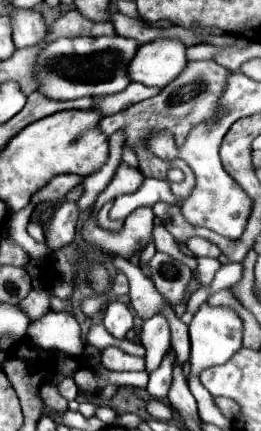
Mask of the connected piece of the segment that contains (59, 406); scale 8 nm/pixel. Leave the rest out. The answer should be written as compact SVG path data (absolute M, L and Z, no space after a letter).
M44 384L44 386L40 388L40 396L42 396L44 404L46 404L50 410L54 410L54 412L66 412L66 410L68 410L68 402L66 402L66 398L60 396L60 392L56 390L56 386Z

